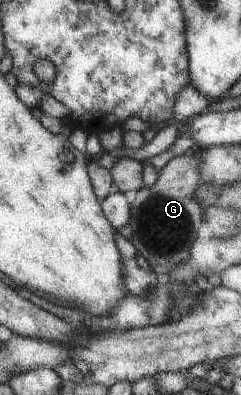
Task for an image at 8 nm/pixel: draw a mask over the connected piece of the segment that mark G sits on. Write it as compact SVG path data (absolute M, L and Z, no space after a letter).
M195 152L169 159L157 172L151 187L141 187L131 201L129 211L129 242L145 257L146 263L156 274L167 273L189 257L189 247L197 238L203 207L195 203L191 193L198 185L199 161Z

